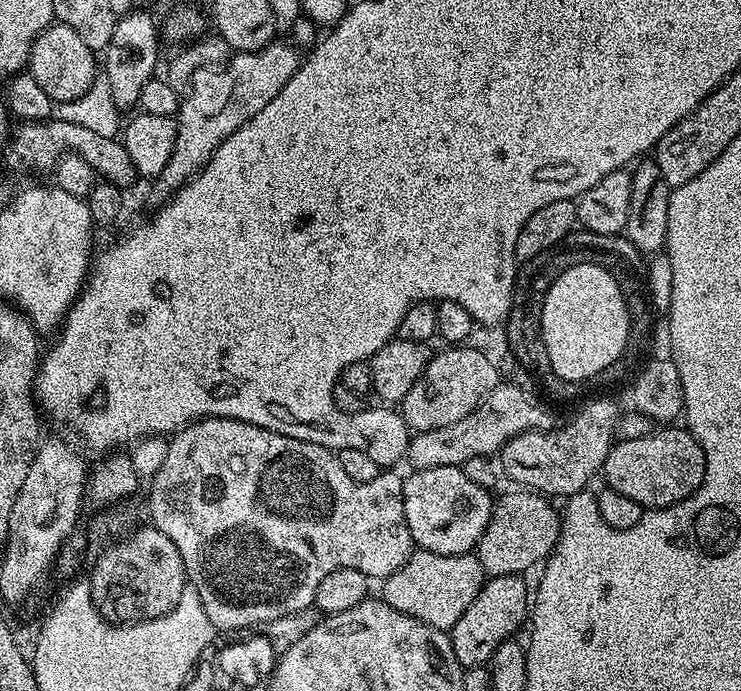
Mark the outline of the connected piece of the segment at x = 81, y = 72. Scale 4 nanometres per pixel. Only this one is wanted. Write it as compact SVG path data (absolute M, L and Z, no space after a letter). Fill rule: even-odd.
M53 22L40 32L32 43L27 67L38 86L46 91L53 103L59 104L76 99L89 90L98 76L98 60L97 57L95 60L94 56L95 51L86 46L85 39L79 37L76 30L65 24Z

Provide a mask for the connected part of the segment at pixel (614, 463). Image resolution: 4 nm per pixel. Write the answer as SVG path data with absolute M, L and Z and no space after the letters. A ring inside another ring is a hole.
M660 426L646 434L646 438L617 439L608 451L602 477L607 487L618 490L618 494L626 494L626 498L634 498L634 502L651 510L677 504L694 494L705 470L706 458L702 454L702 446L687 427Z

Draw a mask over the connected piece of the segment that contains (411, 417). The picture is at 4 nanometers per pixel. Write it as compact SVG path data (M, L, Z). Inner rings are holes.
M448 346L431 357L422 370L418 382L410 386L402 401L402 419L413 433L438 430L438 426L454 426L454 422L466 418L501 383L502 377L494 360L484 352L469 346Z

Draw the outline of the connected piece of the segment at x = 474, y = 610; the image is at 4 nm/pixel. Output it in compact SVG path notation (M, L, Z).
M523 575L494 576L485 579L478 590L474 602L466 606L466 614L454 622L450 629L454 658L458 658L461 668L483 668L491 661L494 650L517 635L520 627L525 627L530 616L530 584Z

